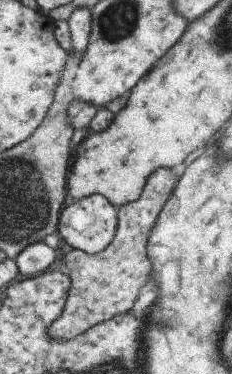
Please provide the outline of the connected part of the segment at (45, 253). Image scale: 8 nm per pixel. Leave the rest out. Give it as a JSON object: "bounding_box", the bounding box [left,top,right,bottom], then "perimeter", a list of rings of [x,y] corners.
{"bounding_box":[16,242,54,278],"perimeter":[[[32,242],[16,256],[18,274],[24,278],[40,276],[52,264],[52,260],[54,260],[52,248],[48,248],[44,242]]]}

